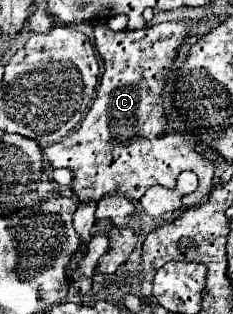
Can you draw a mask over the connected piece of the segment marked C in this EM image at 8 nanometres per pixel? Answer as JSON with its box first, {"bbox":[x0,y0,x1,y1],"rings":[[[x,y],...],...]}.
{"bbox":[42,19,214,205],"rings":[[[188,19],[164,21],[140,31],[112,31],[108,25],[94,27],[94,45],[104,61],[96,101],[76,131],[42,151],[52,167],[66,167],[76,173],[72,189],[82,203],[102,199],[114,191],[140,199],[152,185],[174,189],[176,177],[182,171],[194,171],[200,179],[198,189],[182,197],[184,205],[200,205],[208,199],[214,185],[214,159],[200,155],[192,143],[166,121],[162,109],[166,79],[172,71],[178,47],[184,45],[188,35]]]}

